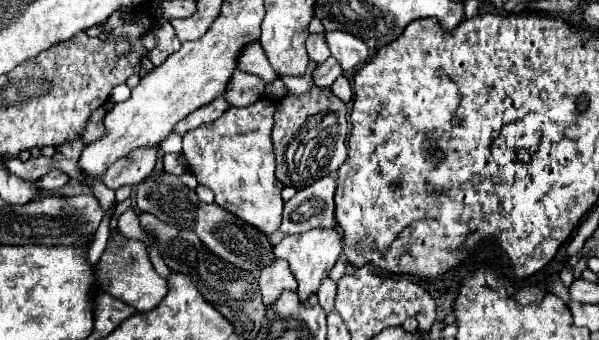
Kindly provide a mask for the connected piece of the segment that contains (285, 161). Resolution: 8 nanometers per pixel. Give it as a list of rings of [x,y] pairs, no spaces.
[[[312,86],[296,100],[280,100],[274,114],[272,142],[276,154],[276,178],[296,190],[336,172],[346,160],[346,106],[330,90]]]

